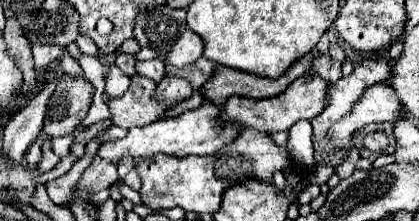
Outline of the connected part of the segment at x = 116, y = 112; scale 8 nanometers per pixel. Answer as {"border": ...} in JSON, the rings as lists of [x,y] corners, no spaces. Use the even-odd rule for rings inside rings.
{"border":[[[136,75],[130,89],[116,99],[108,101],[112,123],[118,127],[146,127],[154,121],[166,119],[168,107],[156,99],[156,83]]]}

